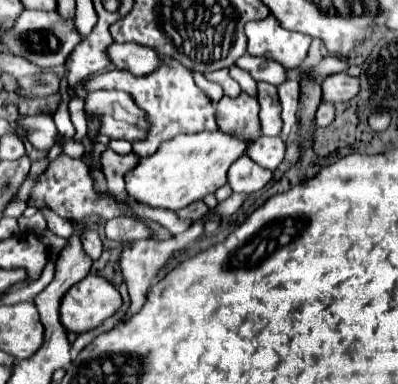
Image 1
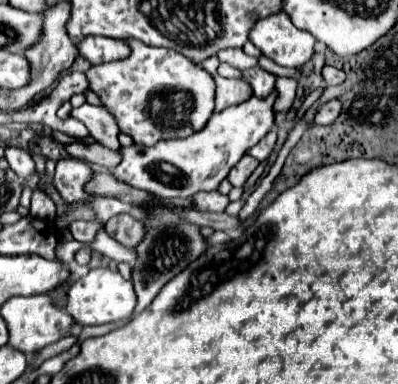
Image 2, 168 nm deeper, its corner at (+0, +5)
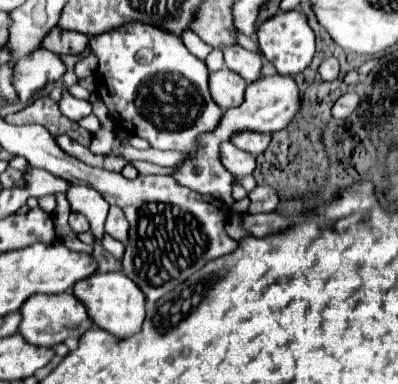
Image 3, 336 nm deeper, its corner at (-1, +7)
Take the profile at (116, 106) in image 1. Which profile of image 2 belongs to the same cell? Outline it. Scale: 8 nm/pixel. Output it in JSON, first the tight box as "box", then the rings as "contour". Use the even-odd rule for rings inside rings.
{"box":[72,104,120,150],"contour":[[[82,104],[78,108],[72,108],[72,118],[80,120],[88,130],[90,130],[90,136],[110,148],[110,150],[120,150],[120,144],[118,144],[118,126],[114,126],[114,118],[110,118],[108,110],[104,106],[92,106],[92,104]]]}

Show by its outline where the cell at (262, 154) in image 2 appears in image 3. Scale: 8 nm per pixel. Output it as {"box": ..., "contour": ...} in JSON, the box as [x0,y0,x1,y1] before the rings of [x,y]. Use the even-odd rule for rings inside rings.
{"box":[231,132,271,156],"contour":[[[241,132],[237,136],[233,136],[231,140],[237,148],[253,154],[253,156],[259,156],[265,152],[265,148],[269,146],[271,142],[271,134],[259,134],[259,132]]]}

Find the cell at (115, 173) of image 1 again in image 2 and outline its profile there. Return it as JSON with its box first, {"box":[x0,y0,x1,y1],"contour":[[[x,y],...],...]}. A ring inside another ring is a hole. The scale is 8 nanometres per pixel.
{"box":[66,142,120,170],"contour":[[[72,142],[72,144],[66,144],[66,152],[72,158],[78,158],[78,160],[84,160],[84,162],[90,162],[90,164],[100,164],[100,166],[106,166],[108,170],[112,170],[120,162],[118,152],[108,150],[104,146],[98,146],[98,144]]]}

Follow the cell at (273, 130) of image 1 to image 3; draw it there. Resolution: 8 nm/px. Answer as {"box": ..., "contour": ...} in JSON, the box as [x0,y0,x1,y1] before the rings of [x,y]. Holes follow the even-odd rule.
{"box":[223,46,263,82],"contour":[[[233,46],[233,48],[223,48],[223,54],[227,58],[227,68],[237,72],[241,78],[245,78],[247,82],[255,82],[259,80],[263,74],[263,62],[261,56],[255,52],[249,52],[241,46]]]}

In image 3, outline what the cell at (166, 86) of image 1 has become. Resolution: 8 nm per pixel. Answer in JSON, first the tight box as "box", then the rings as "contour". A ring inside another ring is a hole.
{"box":[91,24,221,152],"contour":[[[125,24],[93,36],[91,52],[99,58],[99,66],[93,72],[95,90],[107,104],[113,122],[125,132],[147,140],[151,148],[191,152],[195,148],[195,138],[219,124],[221,108],[213,102],[207,88],[209,70],[205,62],[193,56],[177,36],[149,24]]]}

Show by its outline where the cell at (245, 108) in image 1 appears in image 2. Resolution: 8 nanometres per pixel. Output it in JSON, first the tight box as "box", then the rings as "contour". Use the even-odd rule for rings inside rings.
{"box":[214,76,252,110],"contour":[[[214,76],[214,82],[216,82],[216,110],[224,110],[226,106],[240,104],[252,94],[250,84],[242,78],[228,80],[222,76]]]}

